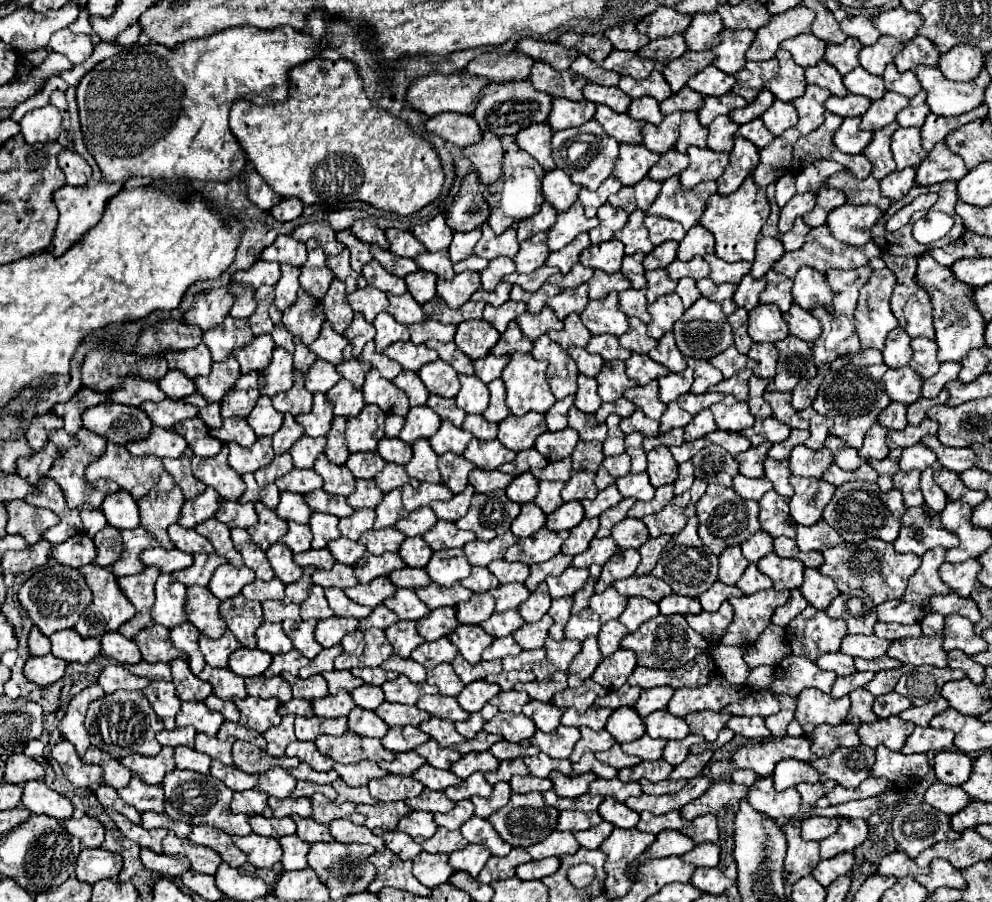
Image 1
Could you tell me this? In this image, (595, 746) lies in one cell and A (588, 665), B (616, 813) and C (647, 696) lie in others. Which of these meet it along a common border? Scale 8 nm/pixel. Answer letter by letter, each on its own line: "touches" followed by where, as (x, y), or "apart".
A: apart
B: apart
C: apart

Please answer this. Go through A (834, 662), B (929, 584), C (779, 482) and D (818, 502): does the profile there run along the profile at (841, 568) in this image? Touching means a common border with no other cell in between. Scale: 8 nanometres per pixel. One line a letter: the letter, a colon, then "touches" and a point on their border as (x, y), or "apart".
A: apart
B: touches (906, 585)
C: apart
D: apart

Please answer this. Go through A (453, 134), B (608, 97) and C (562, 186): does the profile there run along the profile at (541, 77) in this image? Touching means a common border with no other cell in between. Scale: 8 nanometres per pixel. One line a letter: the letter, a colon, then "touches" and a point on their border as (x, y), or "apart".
A: apart
B: touches (582, 91)
C: apart

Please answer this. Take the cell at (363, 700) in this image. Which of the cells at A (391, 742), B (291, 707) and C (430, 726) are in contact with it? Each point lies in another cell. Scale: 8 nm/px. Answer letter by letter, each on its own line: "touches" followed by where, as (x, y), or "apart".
A: apart
B: apart
C: apart

